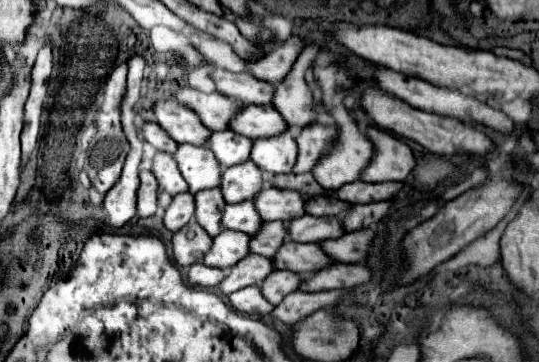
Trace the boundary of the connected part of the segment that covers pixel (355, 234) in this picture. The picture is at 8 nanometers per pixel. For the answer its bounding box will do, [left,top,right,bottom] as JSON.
[322,229,376,263]

